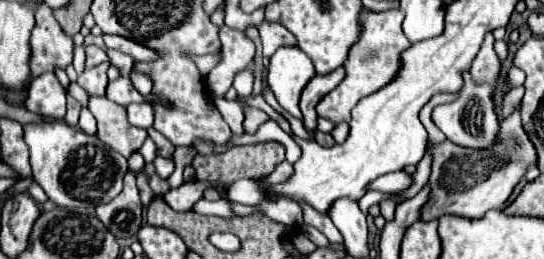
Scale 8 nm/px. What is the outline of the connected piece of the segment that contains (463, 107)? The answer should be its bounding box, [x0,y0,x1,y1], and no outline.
[431,73,499,149]

